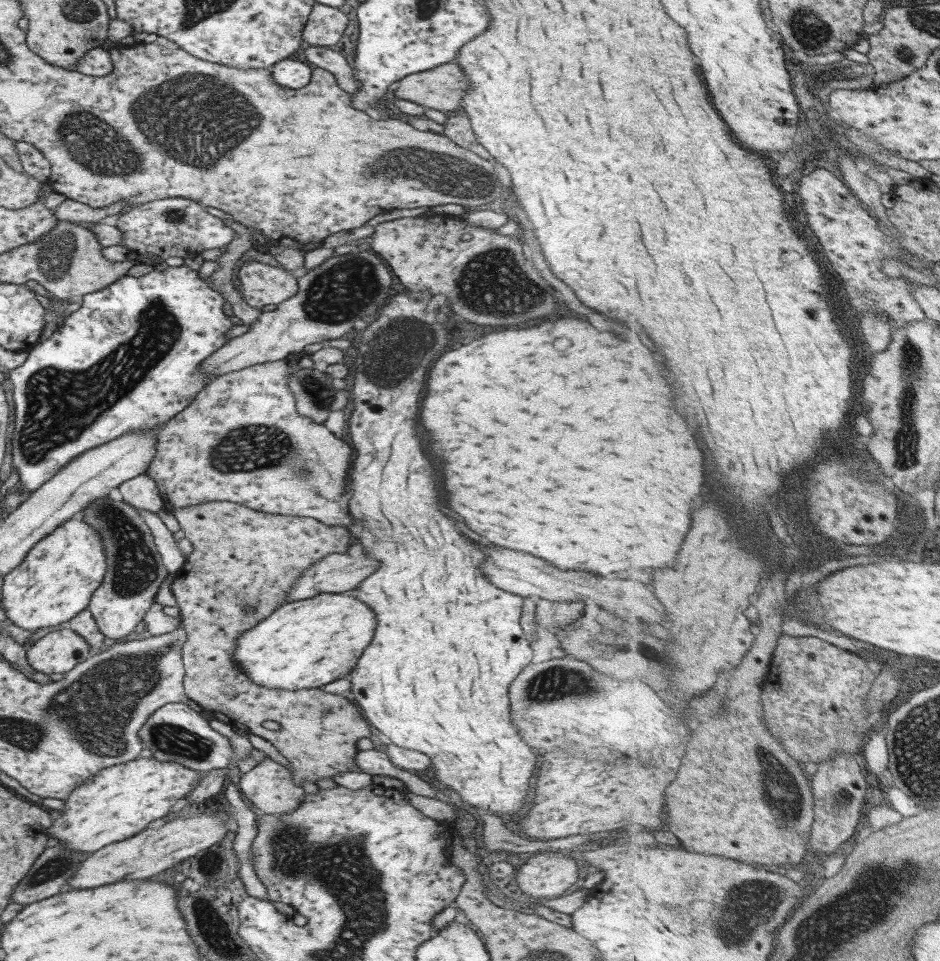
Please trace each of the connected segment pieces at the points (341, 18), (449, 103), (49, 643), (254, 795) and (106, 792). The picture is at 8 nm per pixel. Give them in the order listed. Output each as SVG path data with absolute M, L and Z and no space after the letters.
M313 2L307 22L301 30L301 40L309 43L326 43L337 40L347 24L342 8Z
M446 62L445 64L434 66L429 70L422 70L421 72L401 77L397 81L397 84L399 86L395 88L393 94L401 100L409 100L409 102L419 104L419 106L425 109L432 108L446 115L455 113L463 114L461 97L468 89L468 82L466 82L465 75L456 62Z
M66 626L47 633L26 648L27 664L33 671L45 676L55 673L63 675L88 657L89 646L85 644L85 640Z
M267 756L249 772L242 774L237 784L241 794L261 812L270 815L289 814L301 804L304 795L293 782L292 774Z
M151 757L105 768L71 790L64 798L60 816L46 828L46 835L49 840L58 840L66 850L87 854L135 836L151 820L166 816L179 798L191 793L198 779L196 772Z

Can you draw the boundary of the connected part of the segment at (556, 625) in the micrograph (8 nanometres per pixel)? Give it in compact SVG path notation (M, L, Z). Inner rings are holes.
M538 599L535 602L534 619L535 629L546 631L556 631L565 627L570 622L582 615L583 602L555 602L547 599Z

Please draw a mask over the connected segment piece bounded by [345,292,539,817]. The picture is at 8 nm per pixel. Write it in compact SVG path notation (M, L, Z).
M392 292L391 296L379 308L379 316L372 321L365 329L360 332L359 346L357 346L357 355L353 356L353 381L351 385L351 400L353 409L349 418L347 418L347 434L351 440L351 448L356 450L355 458L351 460L349 465L349 472L347 472L347 484L345 486L345 503L346 510L354 520L358 520L361 526L361 537L354 539L354 543L358 542L367 556L376 558L379 566L370 572L353 590L352 594L357 600L361 600L363 604L367 604L373 612L375 612L375 632L371 638L371 644L363 650L361 658L357 660L355 668L351 669L347 677L349 677L350 692L353 694L353 702L361 708L362 716L370 724L371 729L382 737L386 742L391 742L394 745L400 746L407 750L414 750L422 752L425 756L430 758L429 764L433 768L434 777L441 783L445 784L447 788L459 794L459 798L477 808L477 810L486 817L491 814L498 816L499 814L515 814L519 812L519 808L525 806L525 798L527 798L527 788L529 788L529 780L531 774L535 770L535 758L539 757L539 753L535 754L533 749L529 748L522 740L521 736L517 736L518 730L514 727L515 724L511 719L511 710L507 704L507 686L511 681L531 664L532 649L530 648L529 639L521 630L519 626L519 612L521 608L522 597L507 592L505 589L497 588L497 585L486 580L486 576L480 571L480 564L486 558L485 554L475 548L455 526L453 520L449 520L439 508L441 508L441 500L439 500L439 488L437 488L437 470L435 470L435 462L425 454L423 446L419 444L419 432L417 428L413 428L413 422L417 422L417 404L419 404L419 394L423 388L423 376L425 370L429 368L429 364L437 358L435 354L439 354L443 348L449 348L449 334L445 330L445 326L441 324L443 318L439 316L439 309L430 311L426 310L426 304L423 295L413 294L410 292Z

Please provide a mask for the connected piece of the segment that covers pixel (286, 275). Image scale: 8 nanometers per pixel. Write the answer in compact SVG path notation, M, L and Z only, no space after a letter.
M248 260L238 269L239 292L246 305L259 309L267 304L279 304L297 292L297 279L289 269L273 267Z

